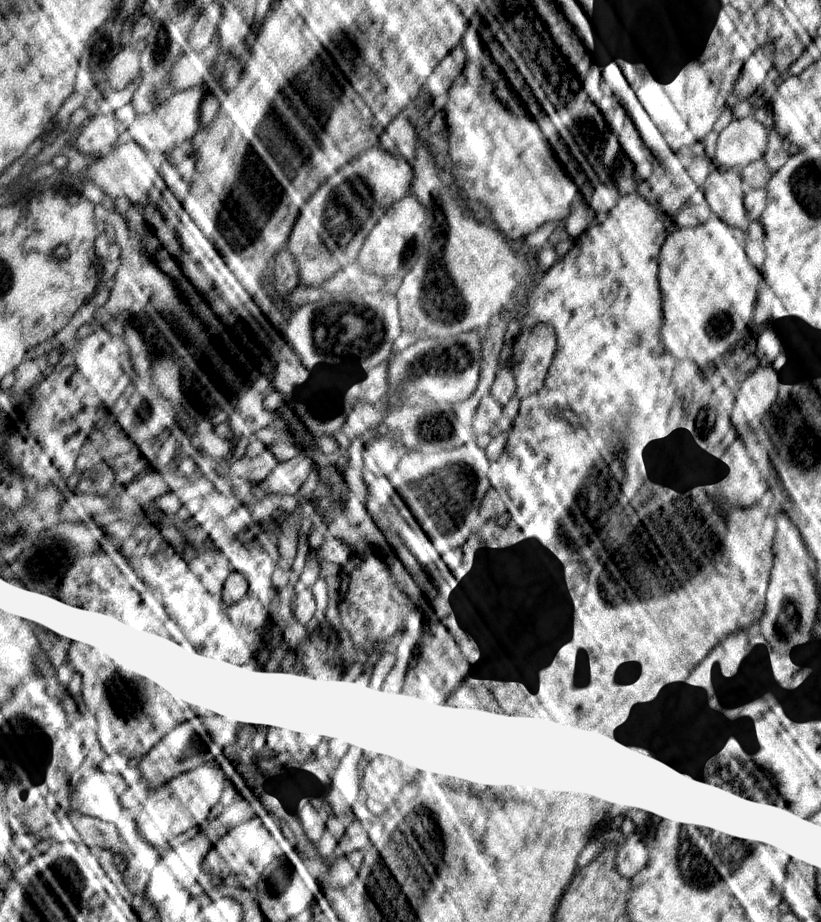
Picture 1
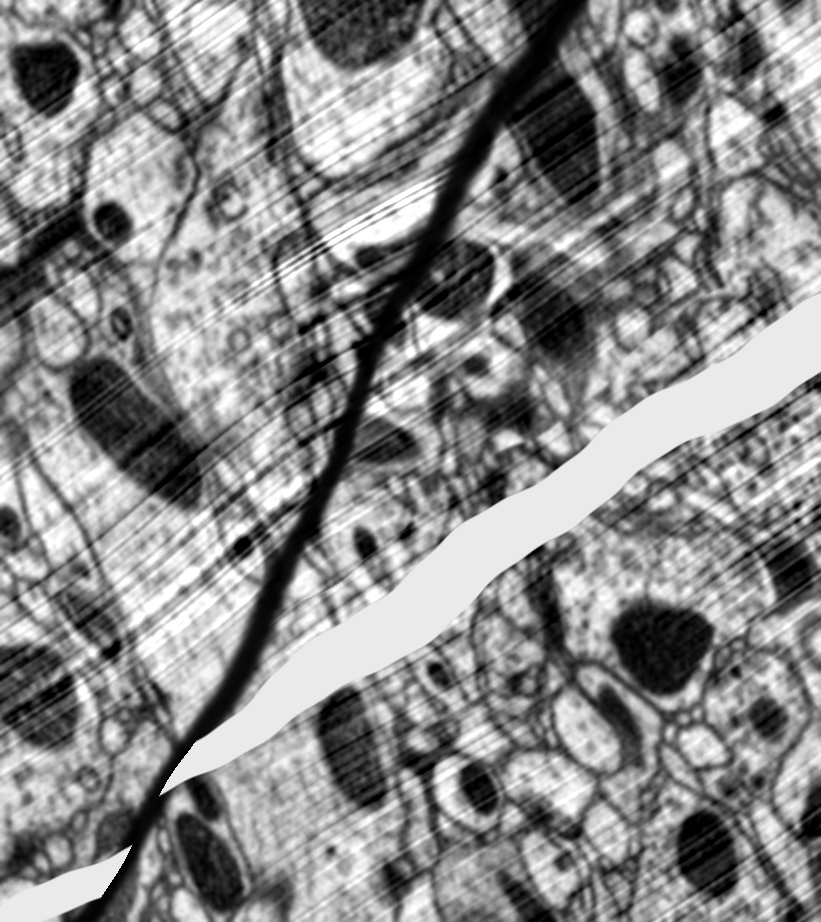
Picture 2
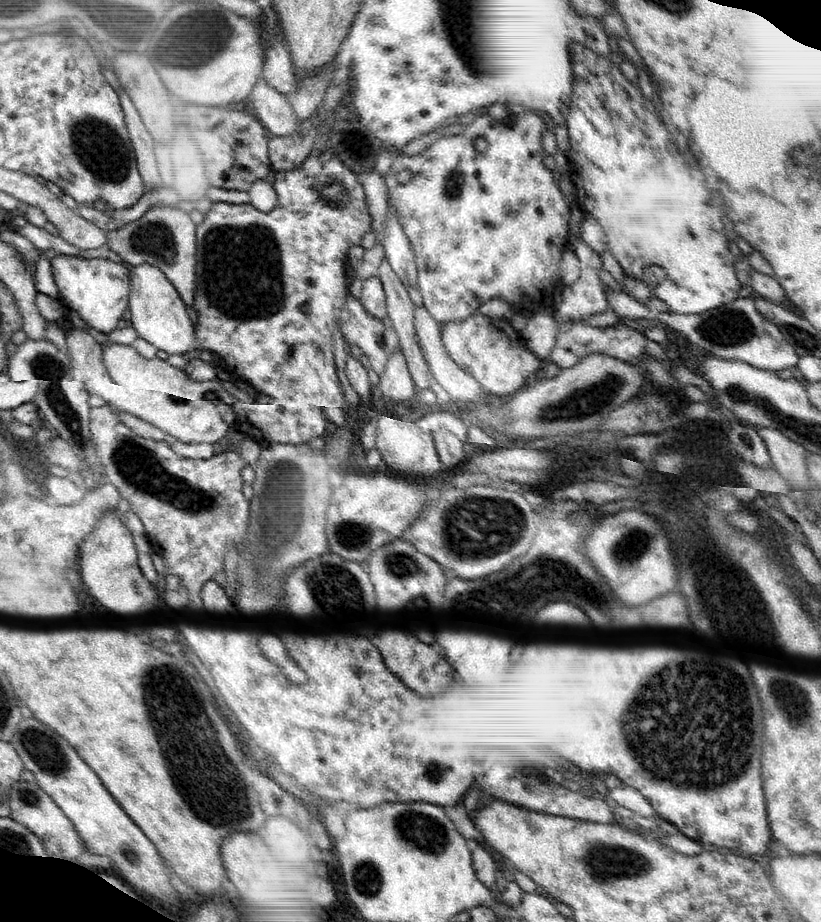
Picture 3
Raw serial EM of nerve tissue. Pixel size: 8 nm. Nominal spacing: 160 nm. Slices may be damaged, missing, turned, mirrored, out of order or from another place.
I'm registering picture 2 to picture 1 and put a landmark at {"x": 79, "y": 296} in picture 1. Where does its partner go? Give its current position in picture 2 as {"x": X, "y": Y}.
{"x": 728, "y": 276}

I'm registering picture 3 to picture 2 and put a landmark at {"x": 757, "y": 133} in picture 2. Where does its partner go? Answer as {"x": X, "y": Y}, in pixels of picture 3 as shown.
{"x": 777, "y": 308}

